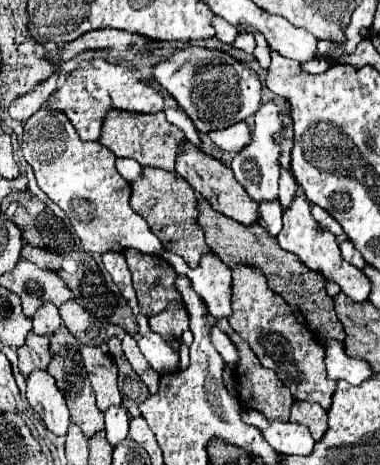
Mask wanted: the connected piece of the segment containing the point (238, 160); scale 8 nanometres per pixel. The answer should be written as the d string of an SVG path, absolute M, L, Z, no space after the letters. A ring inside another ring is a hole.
M262 104L260 110L254 114L256 126L252 130L252 142L236 154L230 168L236 180L244 186L244 190L254 198L254 202L274 202L278 200L278 154L280 146L274 142L274 134L282 128L280 110L276 104Z

